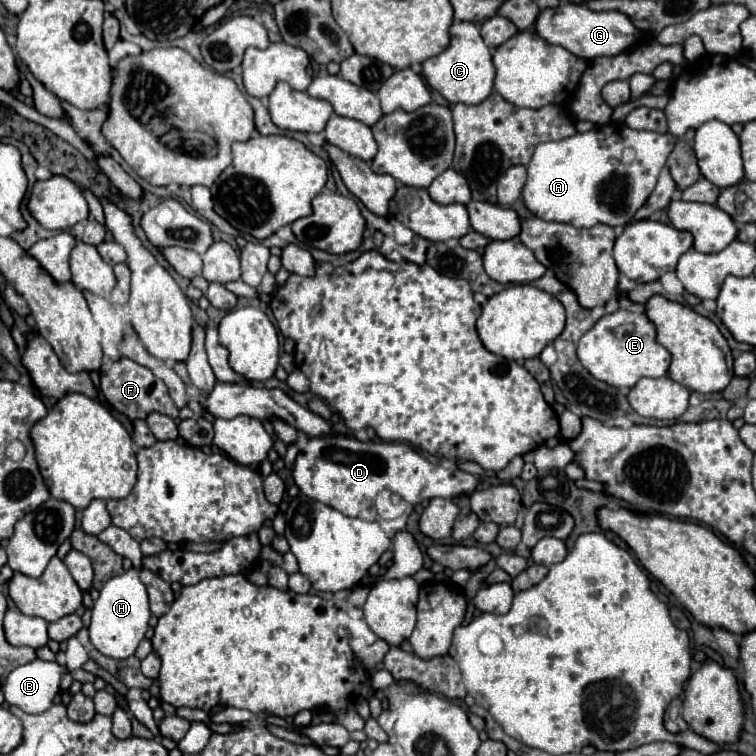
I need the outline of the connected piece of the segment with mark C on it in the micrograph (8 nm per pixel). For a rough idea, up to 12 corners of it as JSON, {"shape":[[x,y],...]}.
{"shape":[[474,22],[428,58],[426,82],[450,104],[492,94],[494,64]]}

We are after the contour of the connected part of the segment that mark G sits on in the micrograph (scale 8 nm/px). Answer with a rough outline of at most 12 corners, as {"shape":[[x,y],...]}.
{"shape":[[581,4],[540,12],[536,32],[594,60],[630,50],[638,30],[622,12]]}

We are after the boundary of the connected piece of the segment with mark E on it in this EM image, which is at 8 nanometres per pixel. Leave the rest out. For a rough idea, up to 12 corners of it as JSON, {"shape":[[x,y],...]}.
{"shape":[[616,310],[578,342],[600,382],[632,388],[668,374],[646,314]]}

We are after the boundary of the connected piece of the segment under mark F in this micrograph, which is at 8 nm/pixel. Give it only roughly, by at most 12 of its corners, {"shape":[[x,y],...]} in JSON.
{"shape":[[122,356],[102,358],[100,390],[130,420],[178,418],[166,384]]}

